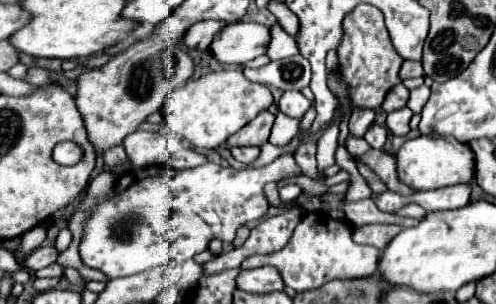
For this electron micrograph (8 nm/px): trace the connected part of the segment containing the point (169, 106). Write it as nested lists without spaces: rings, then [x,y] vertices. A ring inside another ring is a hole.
[[[224,69],[206,73],[204,77],[192,79],[184,87],[174,89],[162,105],[162,117],[172,133],[180,135],[194,147],[214,149],[242,129],[246,121],[252,121],[262,109],[268,109],[272,101],[272,93],[266,85],[244,79],[242,71]]]

